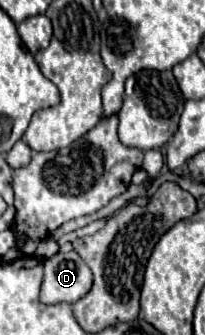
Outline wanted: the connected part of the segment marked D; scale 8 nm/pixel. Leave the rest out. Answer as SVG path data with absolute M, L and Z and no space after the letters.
M57 253L43 261L45 277L41 285L41 303L75 303L85 297L93 285L93 273L75 253Z

